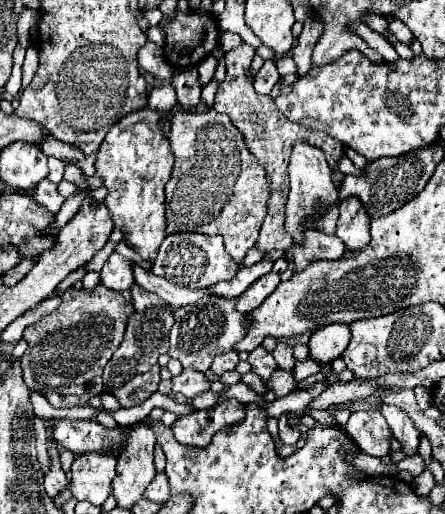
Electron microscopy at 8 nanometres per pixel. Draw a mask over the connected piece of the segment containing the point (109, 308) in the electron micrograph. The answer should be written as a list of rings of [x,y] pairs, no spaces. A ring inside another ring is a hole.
[[[104,284],[94,290],[68,288],[52,314],[24,330],[28,350],[20,358],[20,366],[28,388],[40,392],[54,408],[88,406],[90,398],[102,392],[102,368],[120,346],[128,316],[134,312],[132,302]]]

